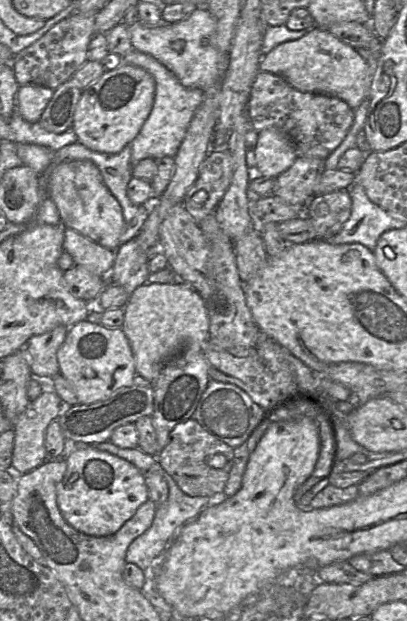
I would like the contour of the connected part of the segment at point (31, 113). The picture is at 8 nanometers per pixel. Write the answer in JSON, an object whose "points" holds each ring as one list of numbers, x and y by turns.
{"points":[[33,84,19,85,16,112,28,122,38,122,53,94,54,90,51,88]]}

